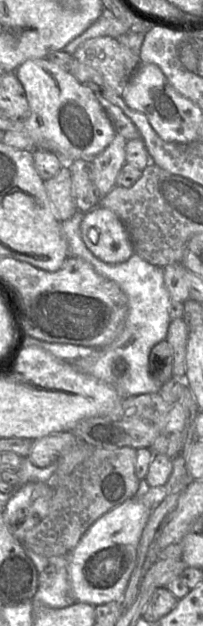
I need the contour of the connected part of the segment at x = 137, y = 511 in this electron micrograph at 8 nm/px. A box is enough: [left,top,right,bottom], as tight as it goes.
[67,496,153,606]

